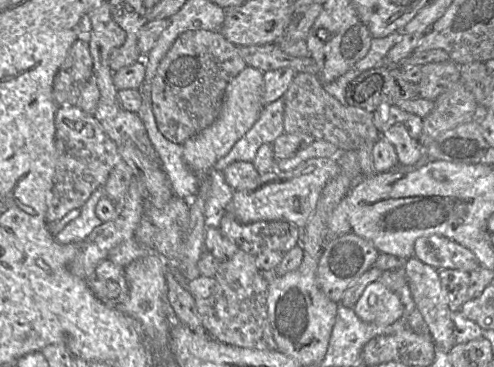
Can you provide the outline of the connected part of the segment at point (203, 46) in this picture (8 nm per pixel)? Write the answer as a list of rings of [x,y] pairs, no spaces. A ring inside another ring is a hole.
[[[196,30],[181,34],[160,62],[151,84],[151,107],[161,134],[170,142],[183,145],[212,125],[221,111],[227,85],[246,67],[239,47],[226,40],[220,32]]]

